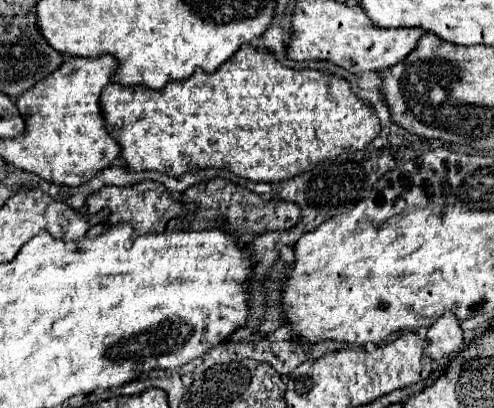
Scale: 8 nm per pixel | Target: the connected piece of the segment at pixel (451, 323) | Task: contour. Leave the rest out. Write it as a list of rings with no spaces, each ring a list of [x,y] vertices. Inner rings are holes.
[[[446,312],[432,328],[428,328],[428,356],[436,362],[458,352],[462,346],[462,328],[452,312]]]

